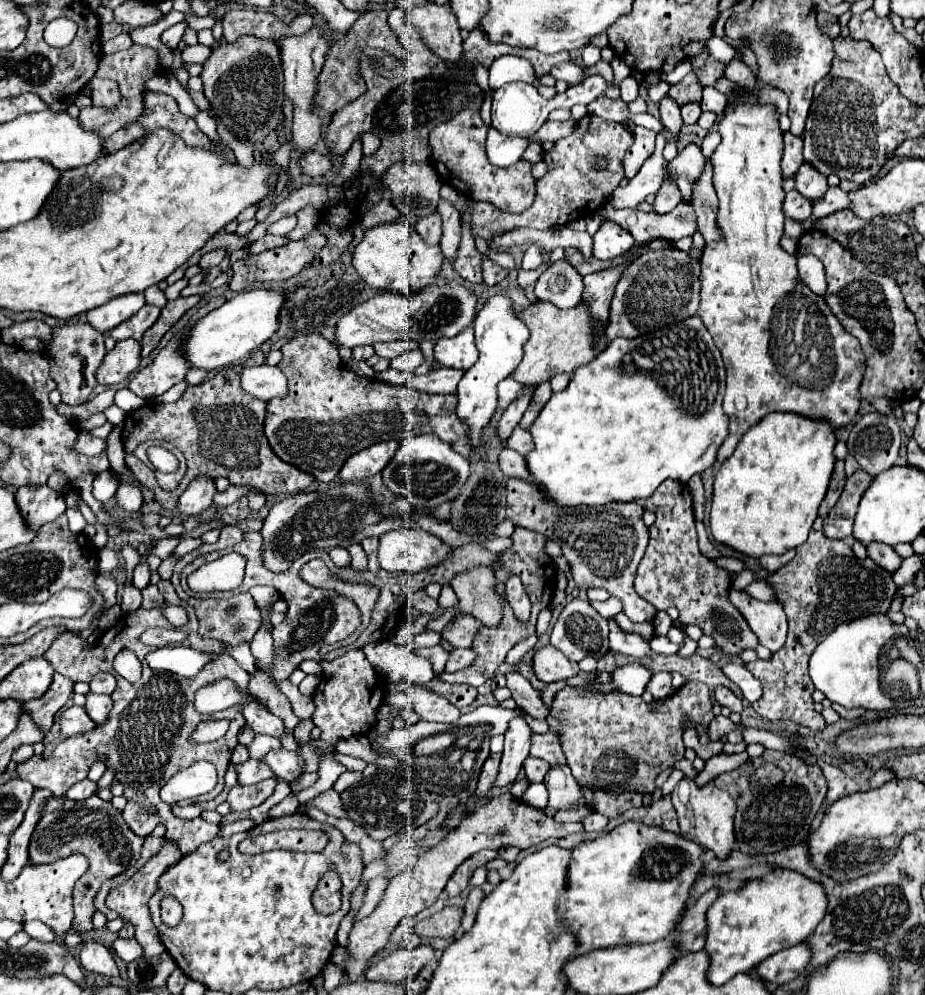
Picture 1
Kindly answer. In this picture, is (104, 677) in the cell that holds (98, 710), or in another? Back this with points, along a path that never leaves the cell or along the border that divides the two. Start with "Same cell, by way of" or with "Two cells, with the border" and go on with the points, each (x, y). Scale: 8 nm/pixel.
Two cells, with the border (91, 691), (95, 692), (96, 694), (111, 695)

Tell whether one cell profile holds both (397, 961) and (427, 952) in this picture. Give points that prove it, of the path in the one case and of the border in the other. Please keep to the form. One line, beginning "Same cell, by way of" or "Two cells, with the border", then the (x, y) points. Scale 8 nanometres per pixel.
Same cell, by way of (412, 954)

